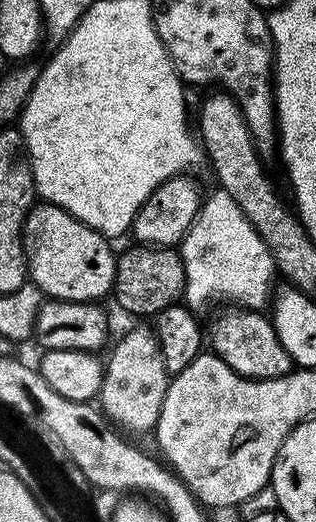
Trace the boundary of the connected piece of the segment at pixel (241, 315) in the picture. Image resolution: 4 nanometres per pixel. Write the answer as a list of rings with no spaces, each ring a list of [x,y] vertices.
[[[231,306],[211,327],[208,327],[208,343],[213,354],[221,357],[226,364],[245,379],[275,379],[284,377],[294,367],[292,357],[280,345],[280,337],[276,333],[273,322],[262,316],[258,309],[243,309]]]

